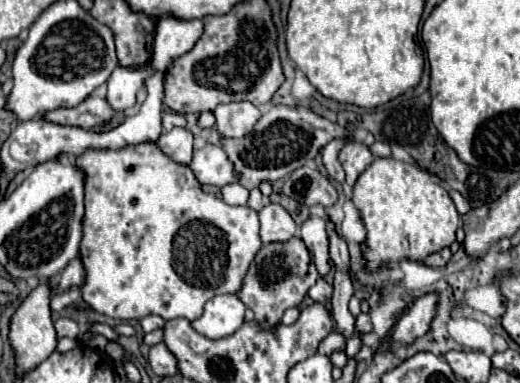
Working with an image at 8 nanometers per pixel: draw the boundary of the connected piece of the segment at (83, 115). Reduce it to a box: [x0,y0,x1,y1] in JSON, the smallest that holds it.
[43,85,113,129]

